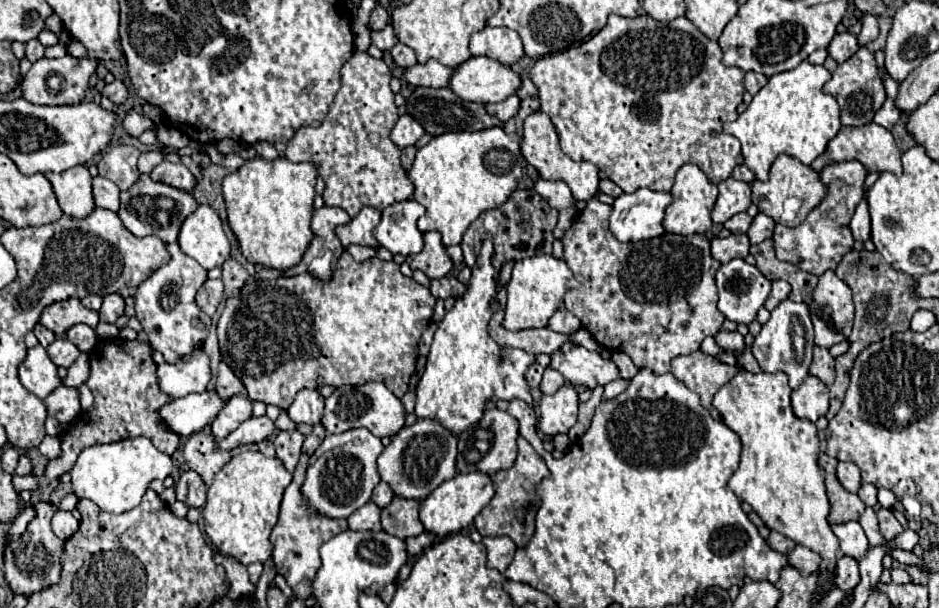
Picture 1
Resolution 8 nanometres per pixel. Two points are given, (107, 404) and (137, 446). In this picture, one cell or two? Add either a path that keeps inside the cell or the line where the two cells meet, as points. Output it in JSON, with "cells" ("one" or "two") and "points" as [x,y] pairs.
{"cells":"two","points":[[78,457],[88,447],[115,443],[128,437],[139,436],[147,437],[160,451],[171,456]]}

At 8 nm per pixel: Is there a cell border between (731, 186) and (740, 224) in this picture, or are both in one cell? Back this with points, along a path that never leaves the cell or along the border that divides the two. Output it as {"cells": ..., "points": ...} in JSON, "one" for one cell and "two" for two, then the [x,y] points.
{"cells":"two","points":[[722,226],[728,219],[730,219],[730,217],[733,217],[734,215],[741,213],[742,211],[746,212]]}

